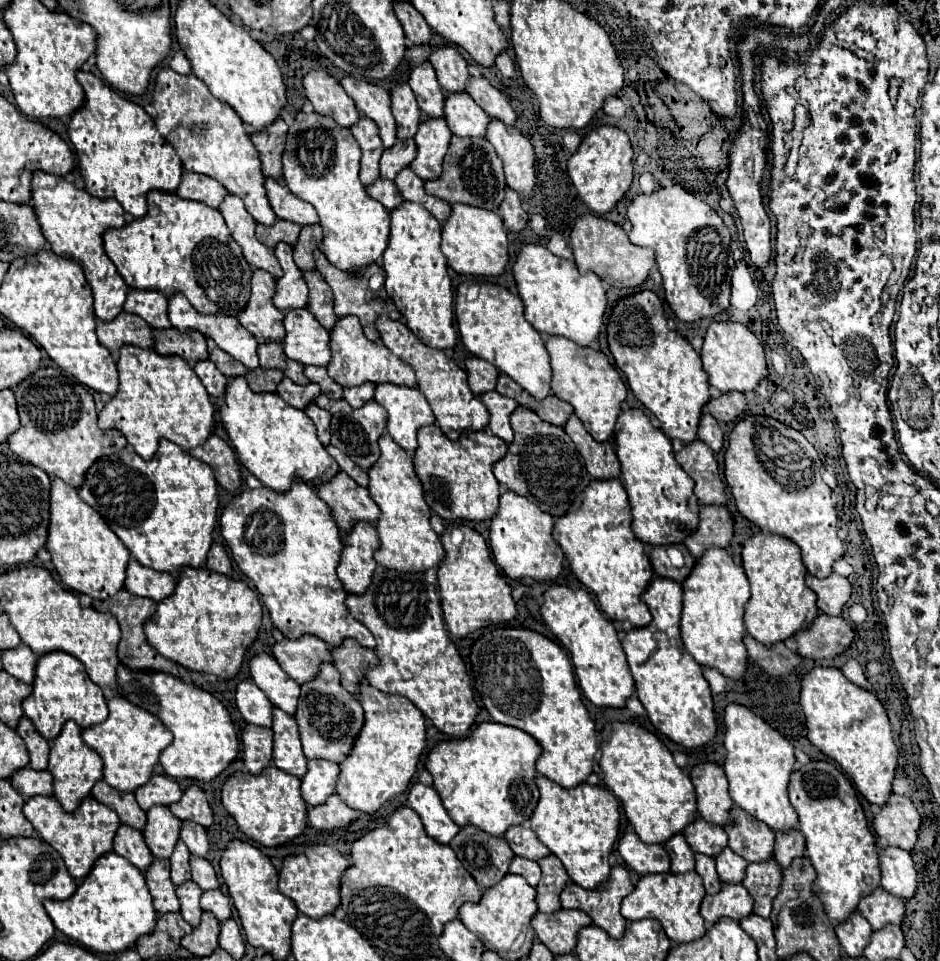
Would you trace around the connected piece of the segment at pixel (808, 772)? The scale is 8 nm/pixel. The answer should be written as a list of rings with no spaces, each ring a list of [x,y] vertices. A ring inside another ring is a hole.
[[[811,760],[803,768],[793,770],[789,780],[789,800],[799,816],[799,830],[805,836],[805,848],[807,856],[811,858],[811,864],[817,872],[813,892],[819,896],[819,900],[825,906],[825,912],[831,920],[845,920],[855,908],[861,896],[869,894],[873,888],[879,886],[881,870],[879,870],[879,858],[877,858],[877,846],[875,838],[869,830],[867,818],[863,814],[863,808],[857,800],[855,788],[849,782],[849,778],[829,760]]]

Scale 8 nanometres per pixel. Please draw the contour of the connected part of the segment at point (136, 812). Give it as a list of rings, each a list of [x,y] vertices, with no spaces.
[[[99,780],[93,786],[91,796],[95,800],[99,800],[101,804],[105,804],[107,808],[115,810],[119,820],[121,820],[121,824],[127,824],[127,826],[133,826],[137,830],[143,830],[143,826],[147,822],[147,816],[139,808],[133,792],[119,792],[115,788],[109,788],[109,784],[105,780]]]

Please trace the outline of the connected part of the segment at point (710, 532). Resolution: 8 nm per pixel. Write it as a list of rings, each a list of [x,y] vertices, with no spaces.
[[[705,506],[699,508],[699,528],[683,540],[683,544],[689,548],[693,556],[701,556],[709,546],[729,546],[729,540],[733,536],[733,522],[729,512],[723,506]]]

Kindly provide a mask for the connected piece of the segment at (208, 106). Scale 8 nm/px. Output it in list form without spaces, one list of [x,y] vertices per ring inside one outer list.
[[[161,68],[157,72],[155,78],[155,88],[153,88],[153,108],[157,112],[155,116],[155,126],[159,130],[159,134],[175,148],[175,152],[179,154],[183,168],[189,172],[197,172],[197,174],[205,174],[215,178],[217,182],[221,182],[227,192],[239,196],[245,202],[247,212],[261,224],[269,226],[275,224],[277,216],[269,206],[269,200],[265,196],[265,188],[263,188],[263,172],[261,172],[261,162],[257,156],[257,148],[253,146],[253,142],[249,140],[249,134],[243,128],[243,120],[239,120],[239,114],[229,106],[219,102],[209,88],[195,76],[195,74],[177,74],[171,68]]]

